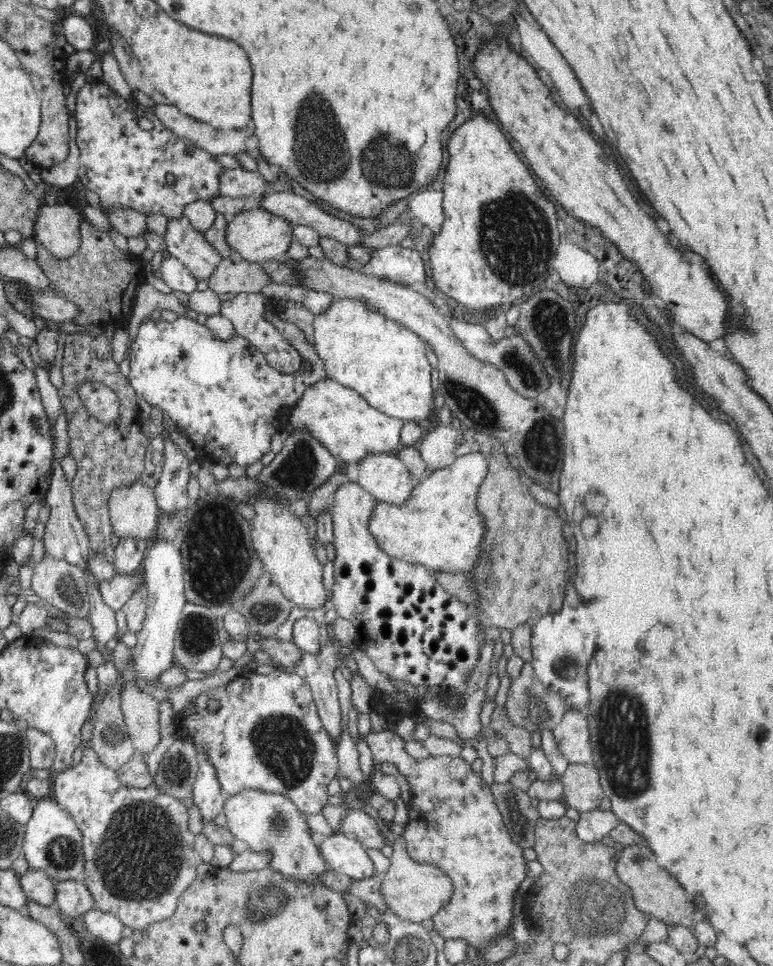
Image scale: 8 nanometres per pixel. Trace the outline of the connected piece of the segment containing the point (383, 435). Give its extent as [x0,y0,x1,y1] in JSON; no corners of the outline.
[289,379,405,465]

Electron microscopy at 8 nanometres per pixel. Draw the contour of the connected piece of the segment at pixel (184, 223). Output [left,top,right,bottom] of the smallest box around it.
[164,217,222,281]

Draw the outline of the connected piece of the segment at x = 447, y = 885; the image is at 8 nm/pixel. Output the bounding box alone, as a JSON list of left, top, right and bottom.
[380,837,452,924]

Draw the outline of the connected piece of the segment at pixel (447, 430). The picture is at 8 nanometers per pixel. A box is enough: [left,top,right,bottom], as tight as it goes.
[420,425,458,470]

